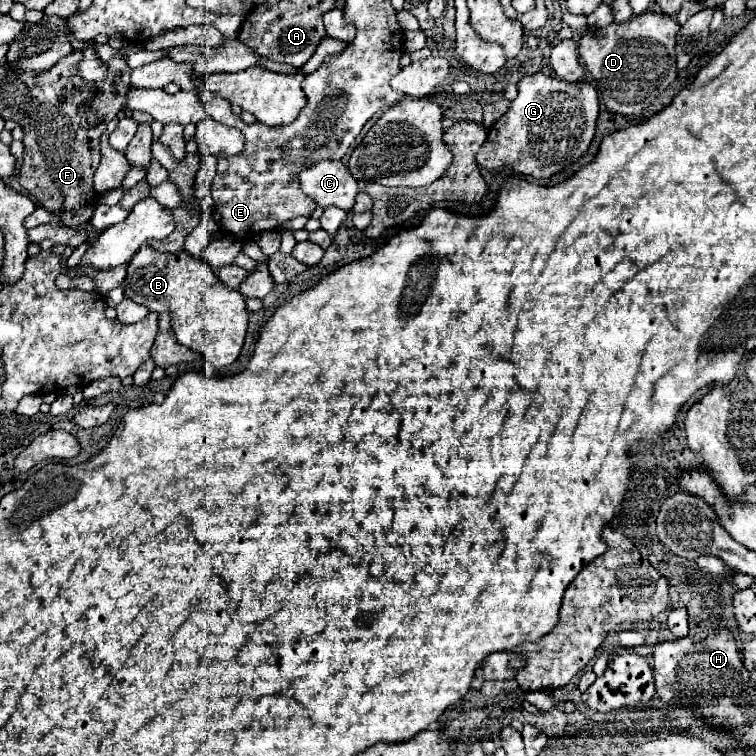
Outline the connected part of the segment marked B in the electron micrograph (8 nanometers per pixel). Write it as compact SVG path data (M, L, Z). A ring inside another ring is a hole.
M151 246L139 248L129 262L123 290L125 296L137 304L153 312L167 312L177 342L197 350L216 368L237 360L247 332L245 298L237 290L227 288L205 260L197 260L187 252L169 254L157 252Z

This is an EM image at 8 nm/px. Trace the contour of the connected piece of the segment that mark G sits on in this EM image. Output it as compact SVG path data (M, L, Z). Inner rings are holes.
M535 72L521 80L511 108L489 128L489 138L477 152L477 164L487 170L511 166L517 174L543 180L581 158L589 148L599 114L597 92L589 82L565 82Z

